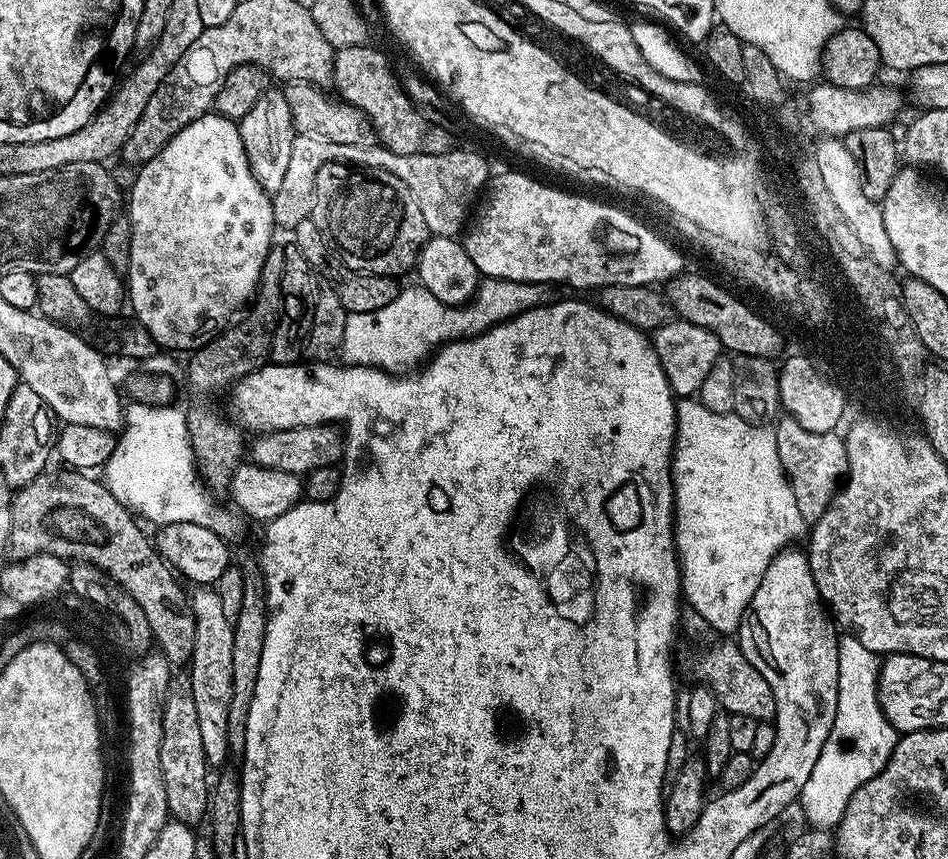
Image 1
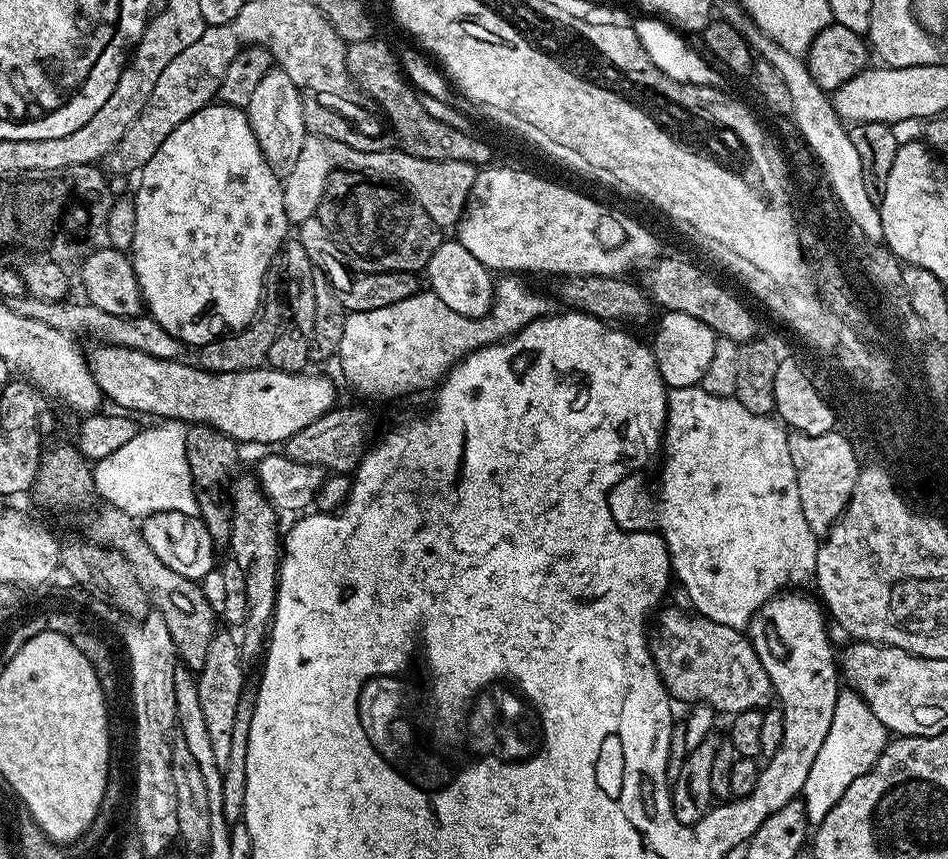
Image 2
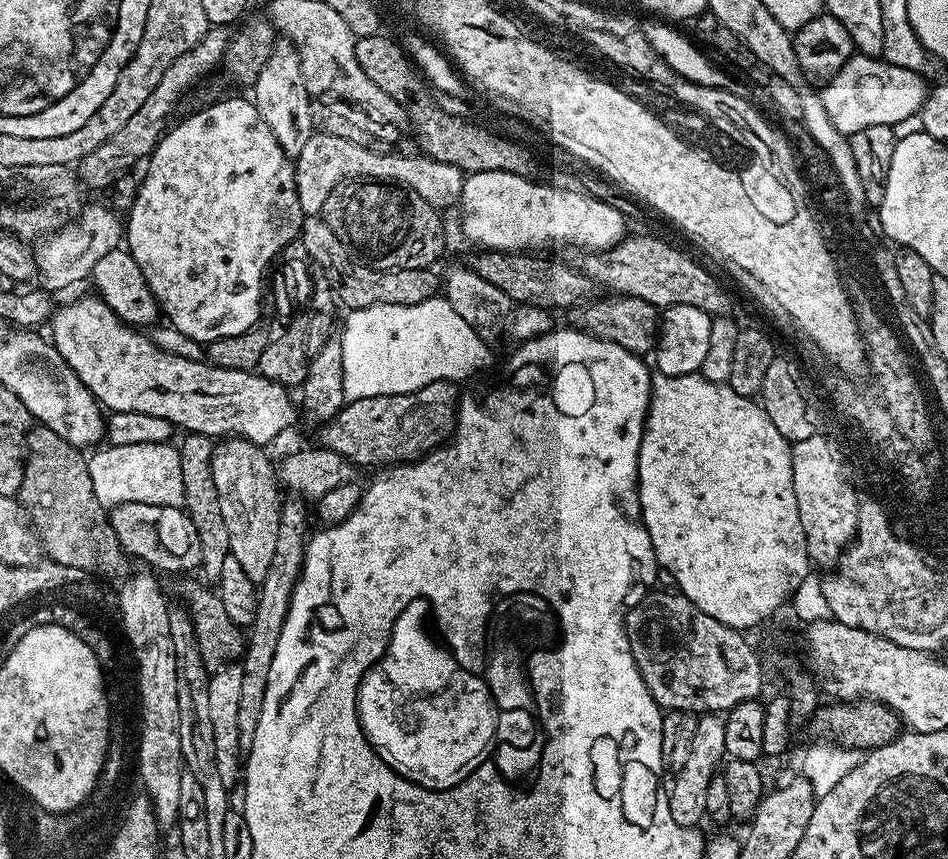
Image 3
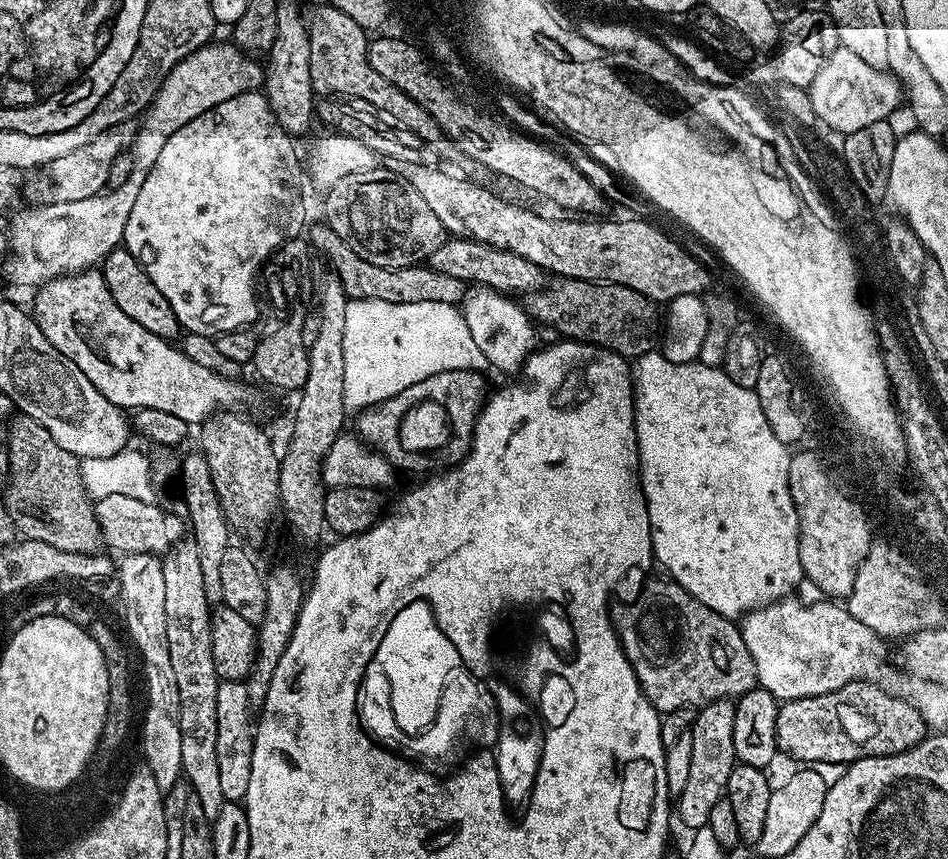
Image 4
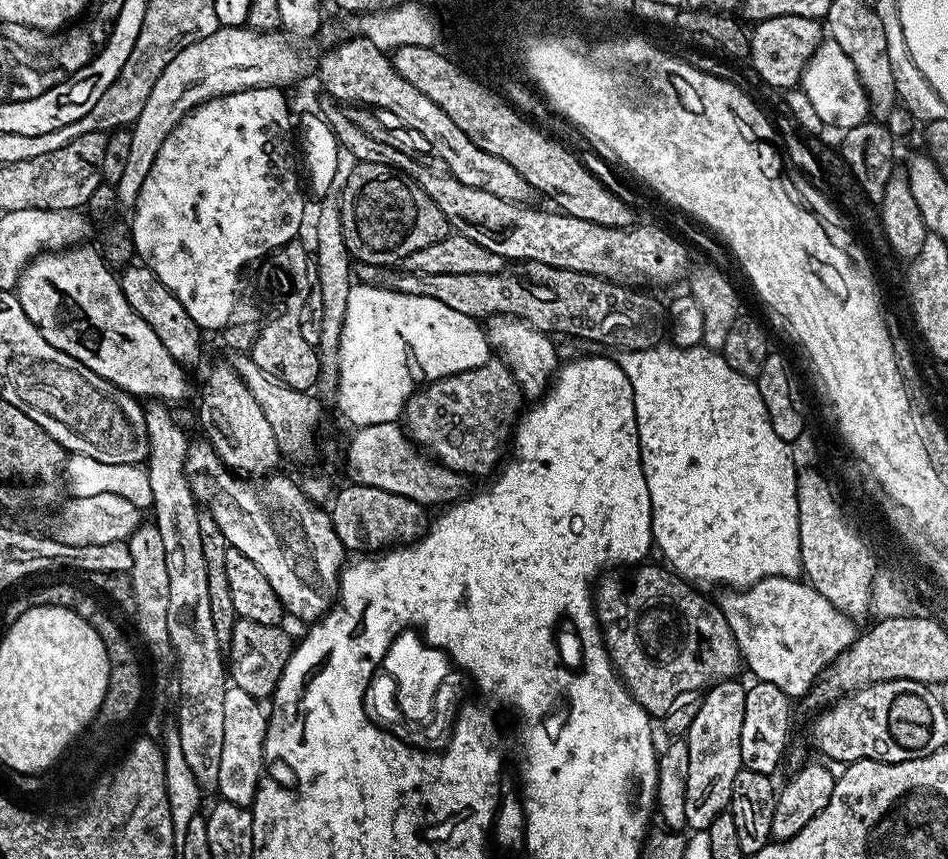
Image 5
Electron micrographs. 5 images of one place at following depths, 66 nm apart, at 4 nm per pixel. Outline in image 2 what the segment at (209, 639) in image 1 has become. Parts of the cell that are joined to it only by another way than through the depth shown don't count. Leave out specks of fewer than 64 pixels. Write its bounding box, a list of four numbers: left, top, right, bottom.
[195,630,246,766]

